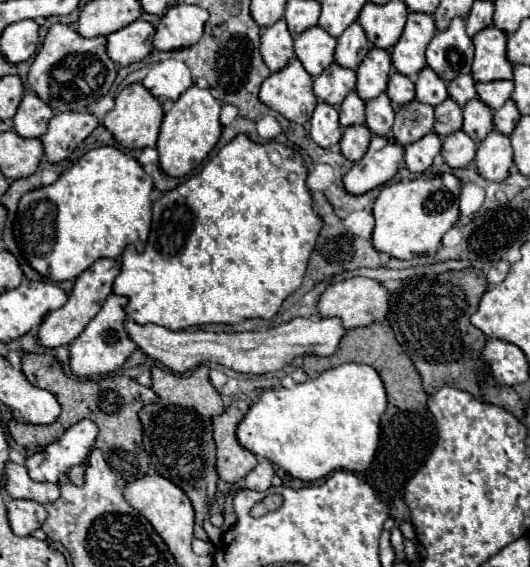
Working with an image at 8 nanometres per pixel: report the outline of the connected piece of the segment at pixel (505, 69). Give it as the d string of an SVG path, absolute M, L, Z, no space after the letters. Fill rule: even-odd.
M487 27L473 37L475 61L471 67L471 77L475 81L499 81L513 79L513 65L507 59L505 45L507 35L497 27Z

